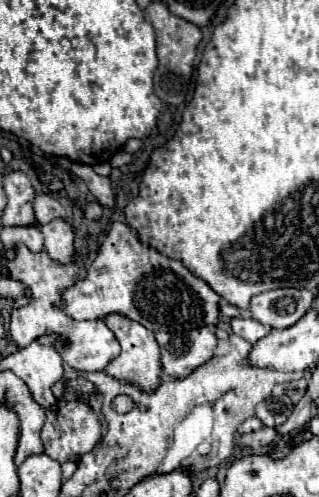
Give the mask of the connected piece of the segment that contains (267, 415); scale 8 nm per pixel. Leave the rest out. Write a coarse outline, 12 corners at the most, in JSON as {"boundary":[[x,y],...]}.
{"boundary":[[289,396],[265,398],[257,418],[265,426],[279,426],[291,412]]}

